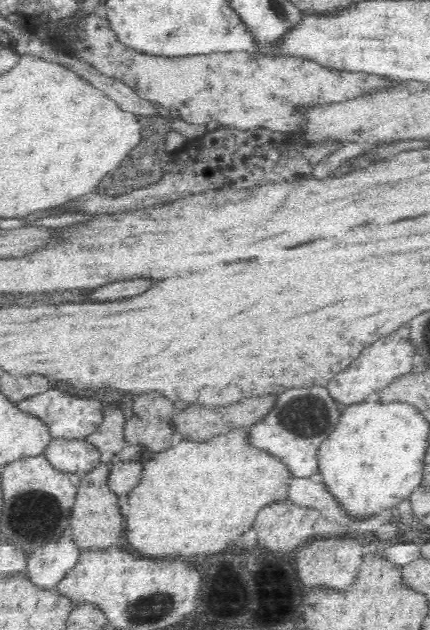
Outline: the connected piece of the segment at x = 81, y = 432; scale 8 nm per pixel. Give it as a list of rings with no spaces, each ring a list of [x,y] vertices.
[[[49,389],[49,391],[41,393],[41,395],[33,395],[33,397],[18,401],[16,404],[21,411],[32,412],[33,415],[44,419],[48,423],[52,438],[57,436],[68,436],[69,439],[73,439],[73,437],[77,439],[86,438],[104,420],[105,409],[103,409],[101,401],[77,397],[77,395],[71,395],[71,393],[63,393],[59,389]]]

